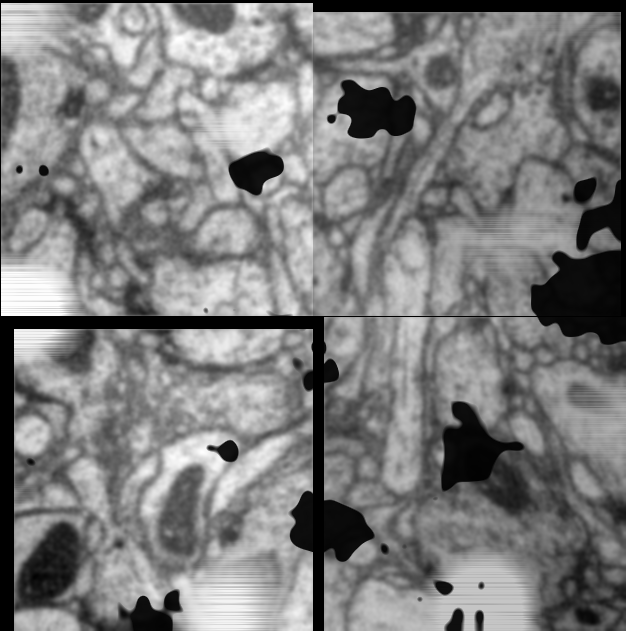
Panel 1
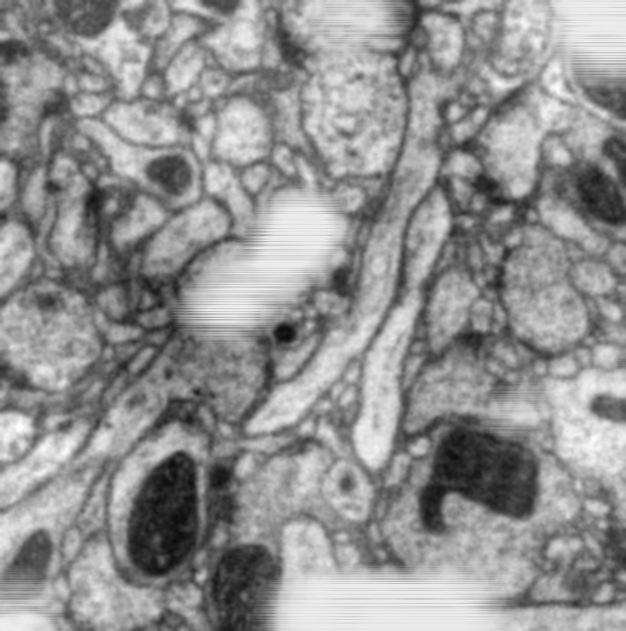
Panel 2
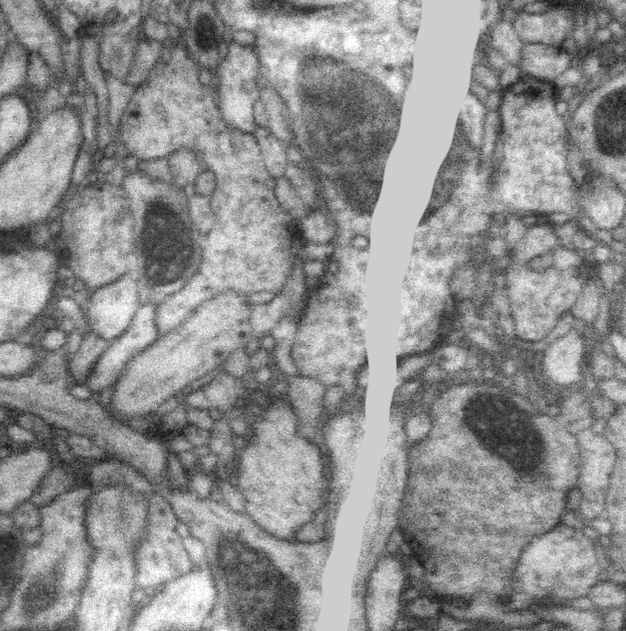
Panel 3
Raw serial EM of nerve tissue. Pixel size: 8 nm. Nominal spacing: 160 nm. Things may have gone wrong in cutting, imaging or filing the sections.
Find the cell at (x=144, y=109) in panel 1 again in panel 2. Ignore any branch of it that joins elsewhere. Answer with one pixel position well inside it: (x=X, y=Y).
(x=182, y=74)

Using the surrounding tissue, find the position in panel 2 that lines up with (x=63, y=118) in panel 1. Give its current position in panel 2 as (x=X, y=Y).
(x=63, y=114)

